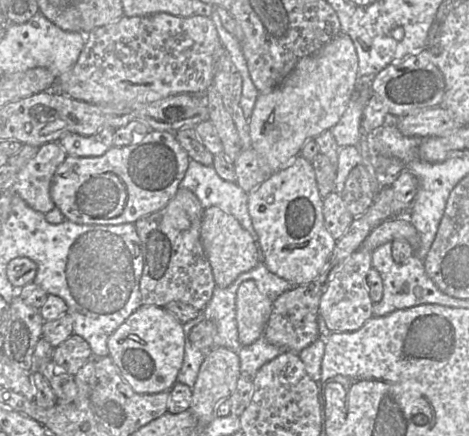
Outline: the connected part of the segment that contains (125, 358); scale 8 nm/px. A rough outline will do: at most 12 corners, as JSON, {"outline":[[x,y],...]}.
{"outline":[[141,306],[108,339],[138,394],[169,391],[184,359],[183,324]]}

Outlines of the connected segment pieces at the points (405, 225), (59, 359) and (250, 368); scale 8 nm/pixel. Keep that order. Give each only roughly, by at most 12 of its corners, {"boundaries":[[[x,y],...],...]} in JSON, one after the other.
{"boundaries":[[[392,217],[372,230],[359,250],[374,251],[393,240],[414,252],[419,233],[407,217]],[[73,334],[54,347],[52,361],[75,375],[93,354]],[[264,336],[238,351],[241,375],[252,380],[284,351]]]}

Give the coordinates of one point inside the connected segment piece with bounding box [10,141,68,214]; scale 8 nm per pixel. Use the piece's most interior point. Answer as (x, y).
(33, 184)

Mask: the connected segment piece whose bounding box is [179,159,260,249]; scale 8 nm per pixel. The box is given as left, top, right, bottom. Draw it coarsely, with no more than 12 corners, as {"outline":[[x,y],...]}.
{"outline":[[190,159],[179,188],[193,192],[204,209],[214,206],[258,235],[248,193],[212,166]]}

